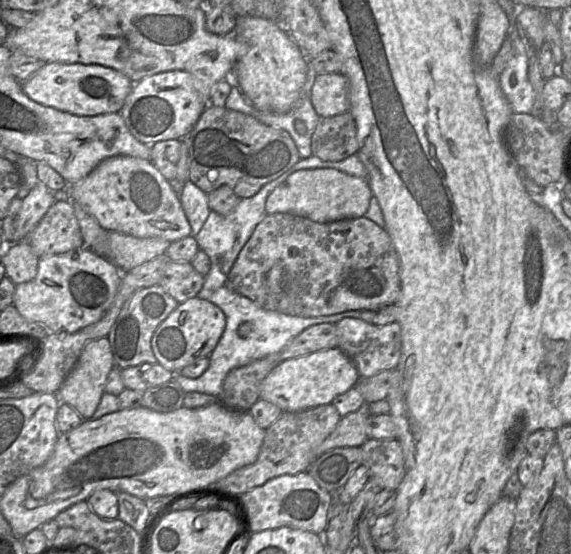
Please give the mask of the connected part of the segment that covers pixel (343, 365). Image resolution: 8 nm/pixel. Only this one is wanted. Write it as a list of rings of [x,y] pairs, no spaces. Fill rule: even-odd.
[[[334,347],[284,360],[263,379],[259,397],[276,405],[283,412],[297,412],[331,404],[335,397],[355,387],[359,378],[353,361],[341,349]]]

